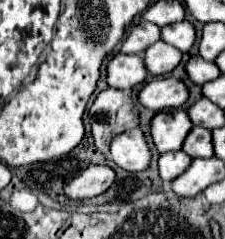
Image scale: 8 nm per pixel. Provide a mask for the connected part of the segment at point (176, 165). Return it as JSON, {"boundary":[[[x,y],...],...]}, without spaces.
{"boundary":[[[183,150],[179,152],[167,152],[159,156],[159,174],[165,182],[175,180],[179,174],[183,174],[183,170],[187,170],[187,166],[191,164],[191,156],[183,154]]]}

